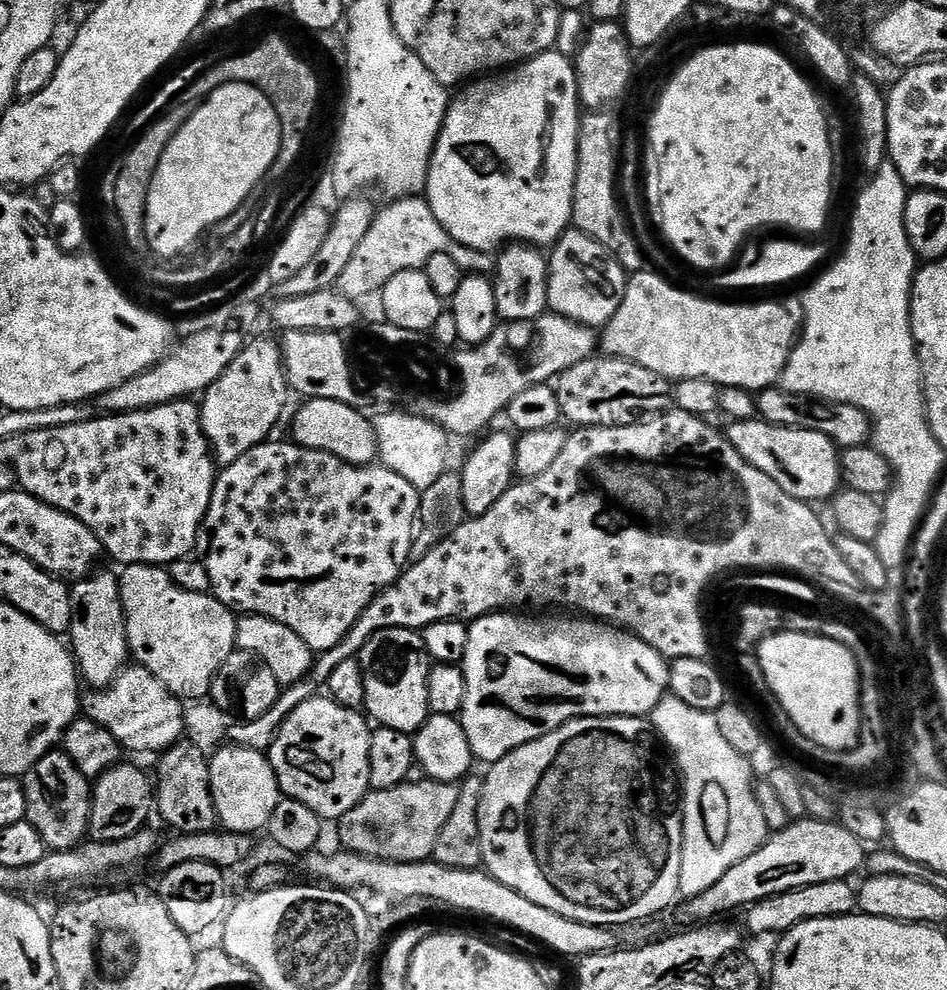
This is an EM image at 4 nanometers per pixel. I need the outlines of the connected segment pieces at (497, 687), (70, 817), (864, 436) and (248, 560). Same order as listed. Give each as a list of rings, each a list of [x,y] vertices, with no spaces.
[[[505,610],[502,612],[493,612],[490,616],[480,616],[477,620],[471,621],[468,624],[468,641],[466,642],[466,654],[464,655],[464,663],[462,665],[464,670],[464,677],[466,678],[466,702],[464,703],[464,710],[460,713],[458,719],[463,724],[466,730],[466,738],[470,742],[470,750],[473,757],[477,761],[485,760],[485,765],[491,766],[497,764],[497,762],[504,756],[508,756],[516,748],[526,746],[530,742],[534,742],[538,738],[542,738],[546,734],[553,732],[555,728],[561,728],[566,722],[571,720],[577,720],[579,716],[643,716],[647,717],[658,706],[658,702],[664,699],[666,693],[669,691],[668,687],[668,669],[670,667],[669,661],[658,654],[658,650],[654,650],[646,642],[642,642],[637,636],[632,635],[630,632],[623,631],[607,622],[601,622],[595,618],[585,618],[580,614],[556,614],[560,616],[544,616],[548,614],[528,614],[532,616],[520,616],[524,614],[517,614],[512,610]]]
[[[63,750],[48,752],[30,771],[24,773],[22,783],[26,794],[26,806],[28,807],[26,819],[29,824],[34,826],[34,830],[38,830],[38,834],[42,834],[45,849],[53,852],[68,852],[89,835],[88,819],[92,817],[90,780],[89,777],[80,773],[78,766],[74,766],[72,759]]]
[[[783,386],[765,388],[756,396],[756,411],[759,419],[770,422],[774,426],[786,426],[798,430],[814,430],[818,434],[826,434],[836,443],[837,448],[857,448],[868,444],[873,439],[872,420],[858,406],[850,406],[846,402],[819,400],[816,396],[803,396],[787,392]]]
[[[265,442],[254,446],[250,454],[242,454],[238,462],[227,465],[217,475],[208,512],[204,515],[200,532],[196,535],[194,552],[206,566],[206,574],[210,574],[211,595],[217,600],[237,614],[274,618],[290,626],[290,630],[294,630],[294,634],[298,634],[298,638],[302,638],[302,642],[306,642],[306,646],[310,646],[313,653],[319,654],[338,646],[346,638],[350,626],[358,622],[362,610],[370,606],[370,602],[378,593],[394,584],[408,567],[412,555],[412,539],[416,533],[416,515],[420,509],[421,489],[410,486],[410,482],[406,482],[402,474],[394,474],[394,470],[384,467],[379,462],[351,464],[329,452],[303,448],[295,442],[272,443]]]

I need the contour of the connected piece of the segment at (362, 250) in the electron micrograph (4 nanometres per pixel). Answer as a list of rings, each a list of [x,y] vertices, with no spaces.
[[[423,195],[407,196],[405,200],[393,200],[385,205],[385,208],[381,207],[377,211],[370,230],[366,230],[366,238],[362,238],[358,250],[354,250],[354,258],[350,258],[346,270],[342,270],[342,278],[338,278],[336,288],[343,296],[348,296],[357,302],[363,301],[363,296],[368,296],[371,292],[372,295],[379,293],[384,284],[390,282],[390,278],[394,278],[394,274],[402,274],[407,268],[424,269],[426,262],[430,258],[434,258],[434,254],[450,254],[450,258],[454,258],[454,262],[458,262],[458,266],[465,274],[491,277],[495,273],[496,256],[490,252],[479,252],[473,248],[462,246],[462,242],[454,239],[444,229],[442,222],[438,222],[438,218],[434,218],[434,210],[430,210],[428,201]]]

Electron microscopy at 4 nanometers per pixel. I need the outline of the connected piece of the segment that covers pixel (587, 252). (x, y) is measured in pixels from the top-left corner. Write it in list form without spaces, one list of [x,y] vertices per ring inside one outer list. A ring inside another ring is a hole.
[[[575,226],[551,245],[548,256],[548,307],[557,316],[565,316],[588,328],[603,329],[610,323],[626,294],[629,273],[598,241]]]

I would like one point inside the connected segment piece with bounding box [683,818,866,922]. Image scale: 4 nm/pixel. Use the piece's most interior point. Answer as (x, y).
(809, 851)

